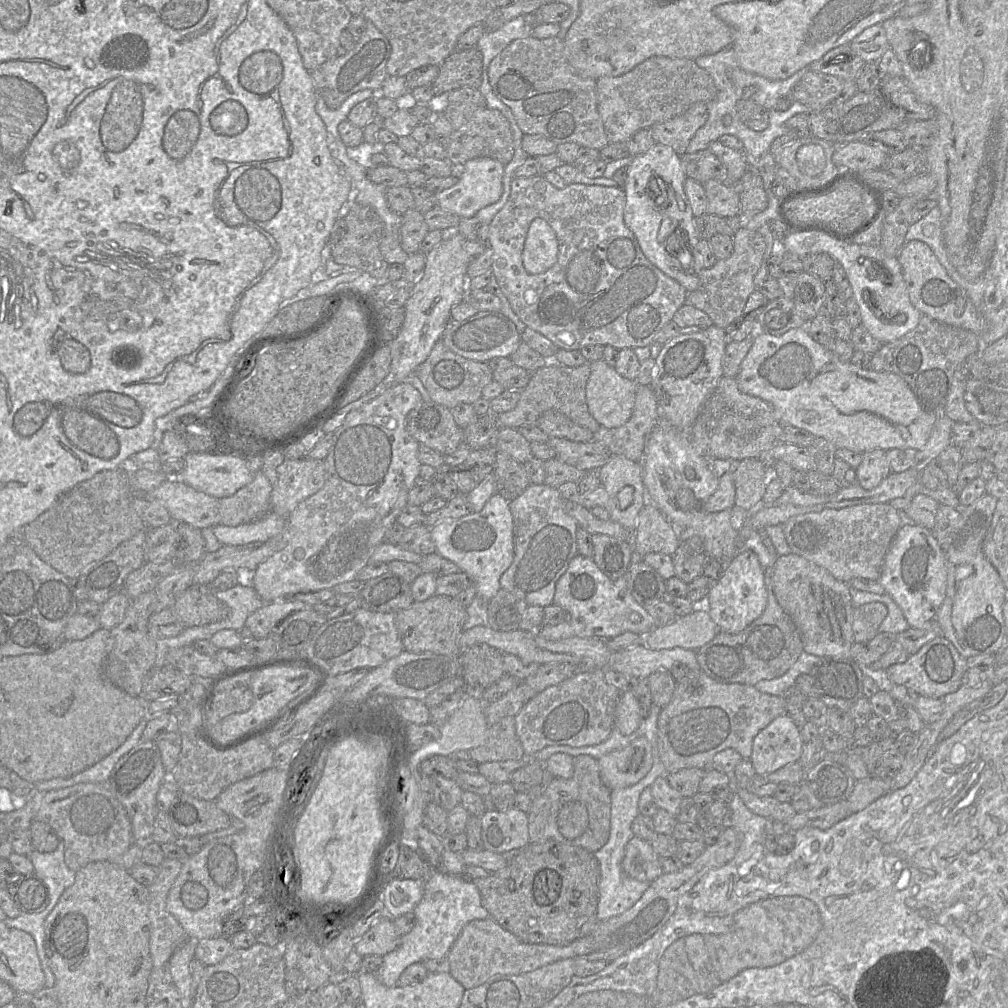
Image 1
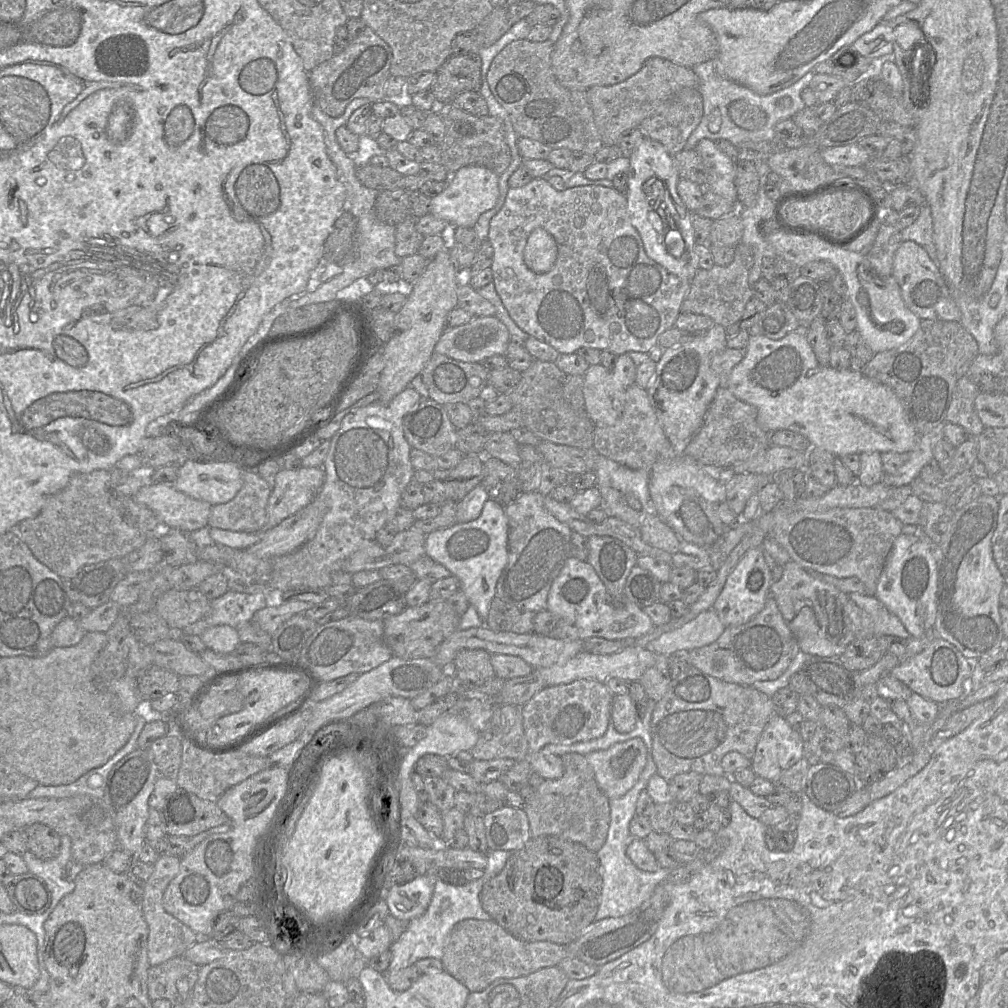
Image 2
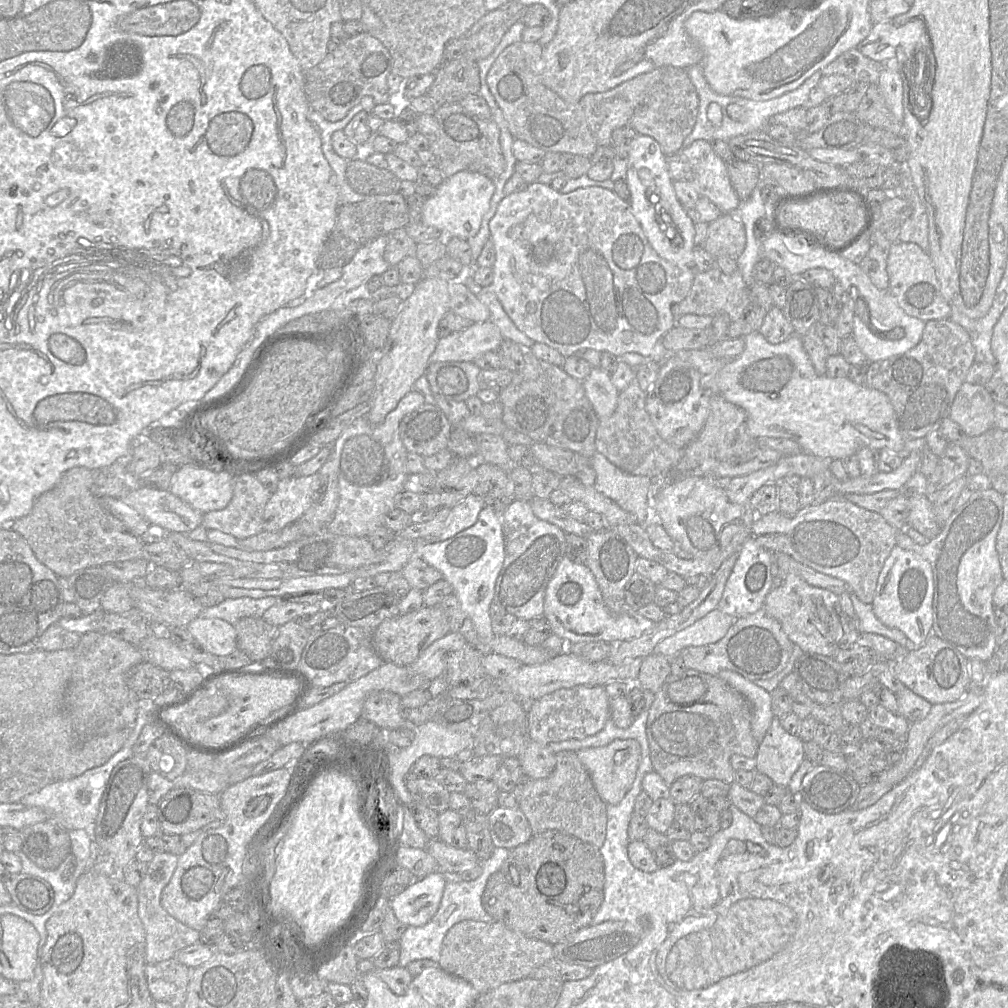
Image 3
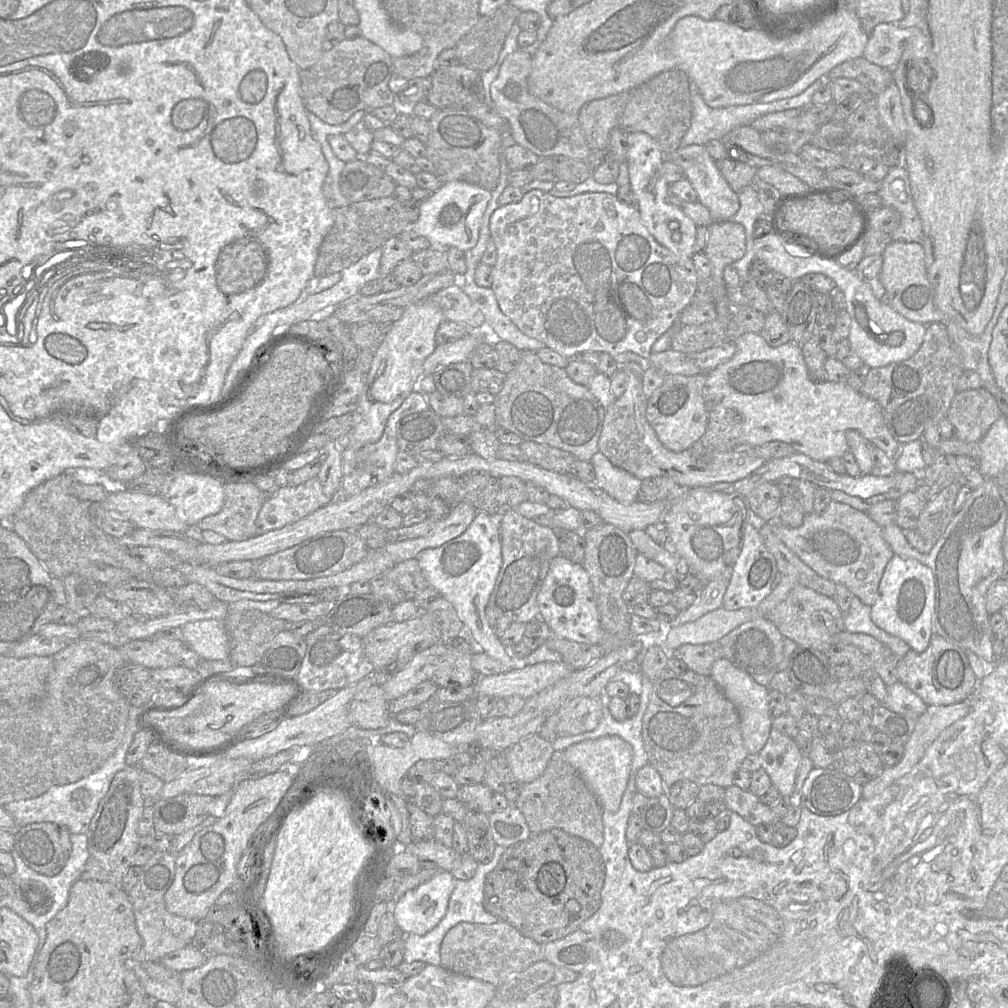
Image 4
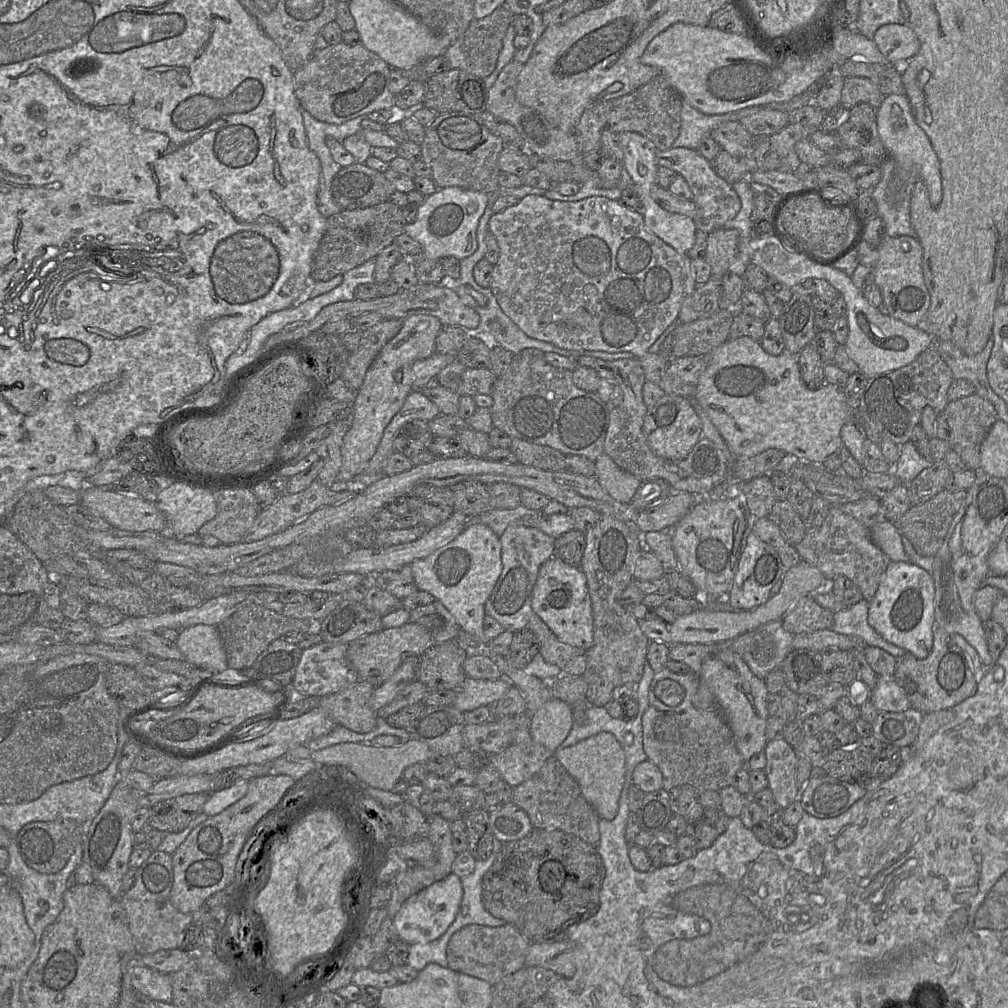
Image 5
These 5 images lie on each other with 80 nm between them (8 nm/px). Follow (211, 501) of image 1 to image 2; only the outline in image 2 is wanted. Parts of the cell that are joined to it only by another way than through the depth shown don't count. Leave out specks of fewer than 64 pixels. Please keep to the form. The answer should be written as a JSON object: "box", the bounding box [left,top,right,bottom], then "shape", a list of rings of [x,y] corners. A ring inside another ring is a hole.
{"box":[133,483,212,533],"shape":[[[150,483],[133,497],[159,517],[163,528],[191,533],[208,526],[212,505],[177,490],[173,484]]]}

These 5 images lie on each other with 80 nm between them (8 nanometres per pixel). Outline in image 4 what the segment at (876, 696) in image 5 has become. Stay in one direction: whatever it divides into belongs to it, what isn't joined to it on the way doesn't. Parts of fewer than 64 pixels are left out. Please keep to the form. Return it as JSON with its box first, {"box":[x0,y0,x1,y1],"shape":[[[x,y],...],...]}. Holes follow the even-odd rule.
{"box":[883,681,928,717],"shape":[[[899,681],[887,686],[887,696],[883,705],[897,714],[916,717],[920,717],[928,708],[922,698]]]}

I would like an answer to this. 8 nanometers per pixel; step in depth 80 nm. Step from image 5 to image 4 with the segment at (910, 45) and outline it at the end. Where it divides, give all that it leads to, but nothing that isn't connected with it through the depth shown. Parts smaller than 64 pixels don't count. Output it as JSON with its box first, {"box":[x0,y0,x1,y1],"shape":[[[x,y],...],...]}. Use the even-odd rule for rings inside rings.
{"box":[863,23,904,68],"shape":[[[893,23],[878,24],[869,36],[863,57],[883,68],[895,68],[904,51],[901,31],[903,28]]]}

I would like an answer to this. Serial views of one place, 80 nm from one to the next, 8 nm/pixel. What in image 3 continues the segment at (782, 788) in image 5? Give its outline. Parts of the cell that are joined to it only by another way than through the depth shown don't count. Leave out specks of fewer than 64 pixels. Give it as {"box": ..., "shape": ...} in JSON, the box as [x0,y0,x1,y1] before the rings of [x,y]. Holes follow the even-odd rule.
{"box":[755,717,805,787],"shape":[[[775,717],[772,720],[765,737],[759,743],[756,754],[755,772],[768,776],[774,784],[788,787],[793,774],[805,759],[804,742],[798,735],[788,733],[780,724],[780,719]]]}

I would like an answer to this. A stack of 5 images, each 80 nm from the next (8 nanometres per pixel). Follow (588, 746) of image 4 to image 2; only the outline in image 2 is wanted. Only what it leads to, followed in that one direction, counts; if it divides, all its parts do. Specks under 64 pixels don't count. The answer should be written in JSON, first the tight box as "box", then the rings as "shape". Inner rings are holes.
{"box":[585,738,647,799],"shape":[[[634,738],[606,750],[588,753],[585,758],[593,769],[599,788],[609,799],[614,799],[625,795],[639,780],[646,765],[647,748],[642,739]]]}

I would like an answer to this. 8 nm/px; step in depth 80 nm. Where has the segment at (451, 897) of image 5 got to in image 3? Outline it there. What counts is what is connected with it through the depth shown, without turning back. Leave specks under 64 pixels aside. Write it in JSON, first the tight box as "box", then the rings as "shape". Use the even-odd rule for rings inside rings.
{"box":[390,871,447,926],"shape":[[[434,871],[390,900],[396,918],[407,926],[423,926],[437,912],[447,875]]]}

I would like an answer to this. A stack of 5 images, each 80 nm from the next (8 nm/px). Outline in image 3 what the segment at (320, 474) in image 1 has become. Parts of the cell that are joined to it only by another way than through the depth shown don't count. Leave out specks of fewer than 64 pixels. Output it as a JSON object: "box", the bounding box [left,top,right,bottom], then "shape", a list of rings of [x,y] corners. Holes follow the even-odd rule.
{"box":[263,473,320,531],"shape":[[[319,473],[280,479],[264,508],[263,531],[279,531],[297,521],[314,502],[320,487]]]}

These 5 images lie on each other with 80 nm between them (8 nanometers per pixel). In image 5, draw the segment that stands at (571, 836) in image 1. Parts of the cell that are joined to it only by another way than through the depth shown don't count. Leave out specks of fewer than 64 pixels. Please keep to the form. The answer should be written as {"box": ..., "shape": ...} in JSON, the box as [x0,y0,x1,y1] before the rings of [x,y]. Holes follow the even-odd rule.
{"box":[513,755,600,847],"shape":[[[554,755],[530,779],[514,788],[513,804],[527,813],[534,829],[560,830],[579,837],[593,847],[597,847],[600,841],[599,815]]]}

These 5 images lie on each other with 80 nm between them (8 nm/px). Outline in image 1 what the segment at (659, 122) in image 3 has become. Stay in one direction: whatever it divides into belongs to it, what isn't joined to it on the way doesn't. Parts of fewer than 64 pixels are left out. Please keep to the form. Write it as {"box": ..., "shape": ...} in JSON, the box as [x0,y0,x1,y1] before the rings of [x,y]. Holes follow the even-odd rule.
{"box":[650,102,708,156],"shape":[[[696,102],[683,114],[650,127],[655,143],[669,146],[679,156],[686,153],[689,142],[708,119],[705,102]]]}

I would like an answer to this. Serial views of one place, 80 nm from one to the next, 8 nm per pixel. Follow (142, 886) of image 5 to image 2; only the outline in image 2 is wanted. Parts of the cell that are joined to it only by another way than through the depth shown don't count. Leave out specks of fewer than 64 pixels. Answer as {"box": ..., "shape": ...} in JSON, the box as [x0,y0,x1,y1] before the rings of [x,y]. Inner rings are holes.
{"box":[143,856,200,966],"shape":[[[160,856],[154,863],[152,875],[143,887],[143,915],[149,928],[147,947],[150,966],[156,966],[171,958],[183,956],[186,949],[200,939],[192,929],[167,913],[163,907],[164,892],[171,880],[178,874],[180,860],[175,856]]]}

